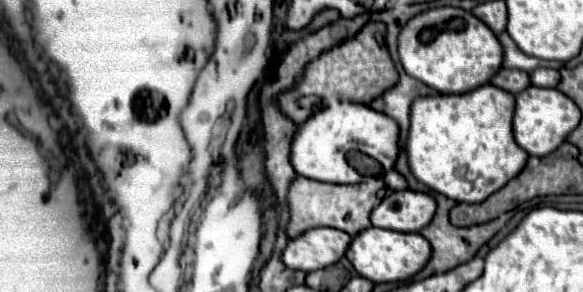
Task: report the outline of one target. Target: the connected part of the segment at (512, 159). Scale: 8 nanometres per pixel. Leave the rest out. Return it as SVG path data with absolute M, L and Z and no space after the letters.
M493 84L465 94L415 98L405 146L411 174L427 188L455 202L483 202L519 174L529 158L511 138L513 106L515 96Z

